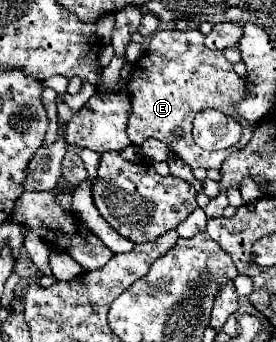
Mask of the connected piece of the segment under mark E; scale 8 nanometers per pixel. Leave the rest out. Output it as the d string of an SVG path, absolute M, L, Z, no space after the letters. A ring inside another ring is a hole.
M157 30L153 34L153 38L149 40L147 52L141 56L141 60L137 60L131 68L129 80L127 80L127 94L131 98L131 118L129 118L129 126L127 126L127 134L129 140L135 146L141 146L145 140L149 138L157 138L163 144L167 144L173 154L177 158L181 158L187 166L191 168L221 168L221 164L225 162L225 158L231 154L233 148L229 150L217 150L217 152L207 152L203 148L199 148L193 138L191 138L191 124L197 112L207 110L207 108L217 108L223 114L229 114L231 118L237 118L237 100L241 100L241 96L245 96L245 82L235 74L233 64L225 58L223 52L217 50L209 50L203 44L205 36L199 30L191 30L191 32L179 32L179 30ZM173 128L183 128L183 138L173 138Z

